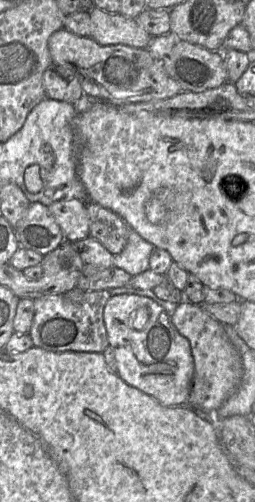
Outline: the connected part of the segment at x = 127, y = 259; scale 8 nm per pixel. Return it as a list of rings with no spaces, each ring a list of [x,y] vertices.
[[[129,230],[122,251],[113,256],[113,266],[132,276],[149,270],[149,257],[155,247],[145,241],[135,231]]]

